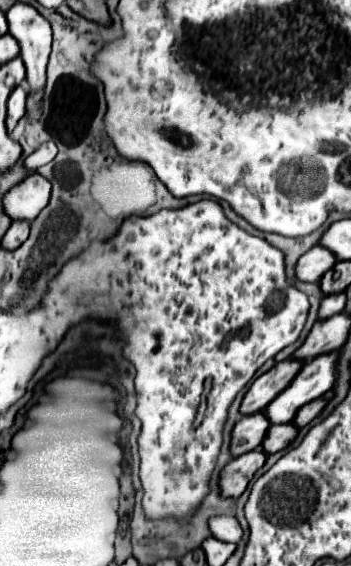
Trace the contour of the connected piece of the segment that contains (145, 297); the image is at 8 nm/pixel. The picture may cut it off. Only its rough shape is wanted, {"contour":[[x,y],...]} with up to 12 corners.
{"contour":[[212,200],[50,282],[134,354],[142,506],[190,518],[228,406],[310,308]]}

